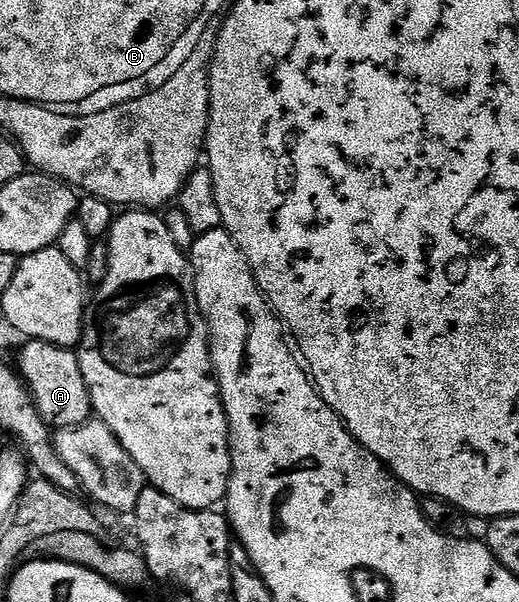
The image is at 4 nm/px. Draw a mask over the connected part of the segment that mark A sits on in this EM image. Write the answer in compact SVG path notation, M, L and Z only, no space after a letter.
M27 339L19 351L18 374L31 392L37 413L55 431L80 427L92 418L91 394L81 373L79 356L70 347L58 347L40 339Z

